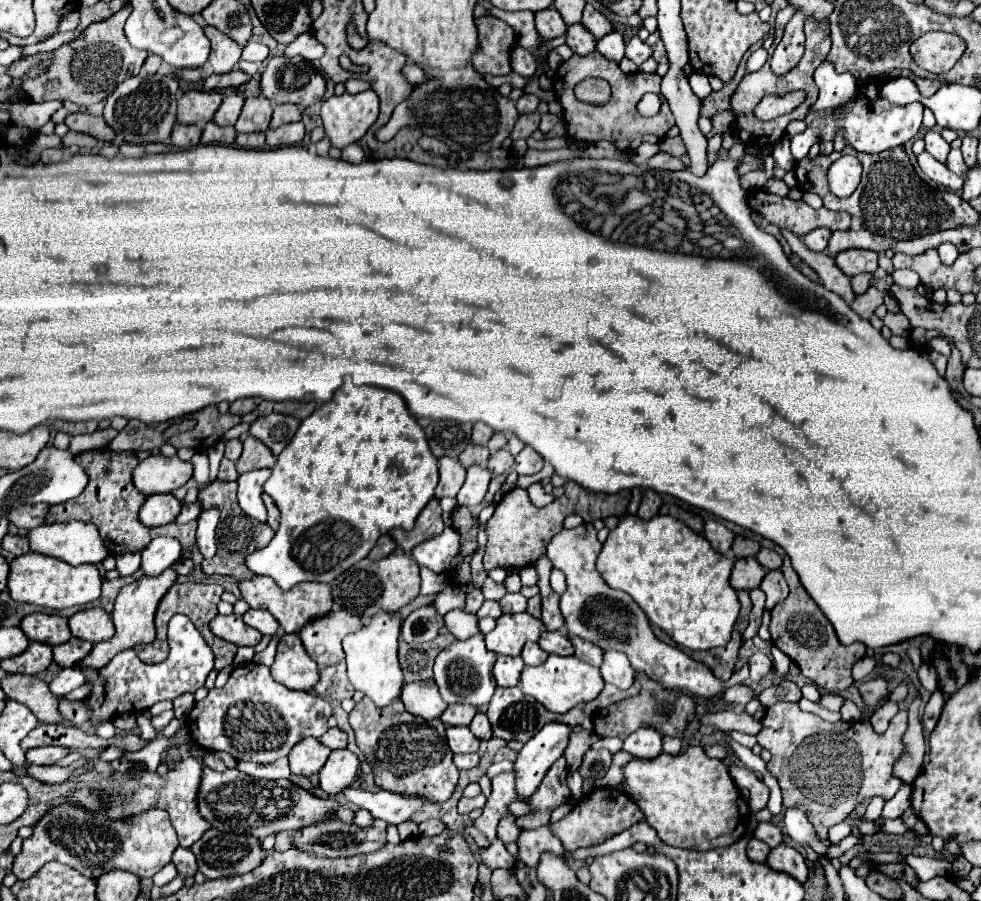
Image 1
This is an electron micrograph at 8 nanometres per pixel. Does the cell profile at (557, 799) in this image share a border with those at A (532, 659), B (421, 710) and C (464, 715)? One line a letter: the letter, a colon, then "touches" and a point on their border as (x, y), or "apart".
A: apart
B: apart
C: apart

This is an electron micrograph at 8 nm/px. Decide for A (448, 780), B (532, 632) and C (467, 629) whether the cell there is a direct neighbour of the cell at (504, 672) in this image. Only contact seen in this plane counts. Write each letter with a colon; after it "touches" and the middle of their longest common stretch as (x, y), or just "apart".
A: apart
B: touches (508, 655)
C: apart

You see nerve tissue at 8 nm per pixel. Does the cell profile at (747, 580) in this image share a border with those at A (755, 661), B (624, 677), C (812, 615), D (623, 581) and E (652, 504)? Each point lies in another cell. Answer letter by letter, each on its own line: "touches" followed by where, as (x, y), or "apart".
A: apart
B: apart
C: apart
D: touches (730, 576)
E: apart

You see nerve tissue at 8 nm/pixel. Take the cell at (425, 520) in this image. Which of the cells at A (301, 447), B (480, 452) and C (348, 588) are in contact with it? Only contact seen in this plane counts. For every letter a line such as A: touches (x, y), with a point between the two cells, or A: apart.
A: touches (414, 522)
B: apart
C: touches (403, 550)

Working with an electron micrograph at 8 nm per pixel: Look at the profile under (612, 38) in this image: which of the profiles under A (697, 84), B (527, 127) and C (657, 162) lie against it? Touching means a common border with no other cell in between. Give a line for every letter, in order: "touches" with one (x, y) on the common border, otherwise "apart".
A: apart
B: apart
C: apart

